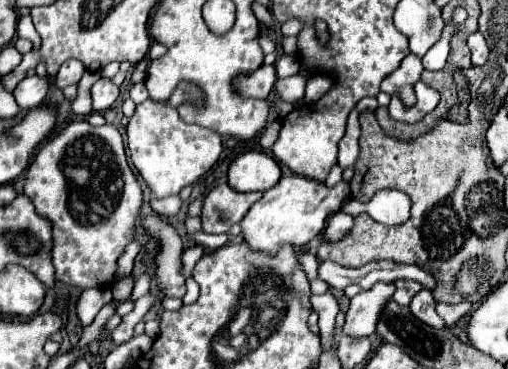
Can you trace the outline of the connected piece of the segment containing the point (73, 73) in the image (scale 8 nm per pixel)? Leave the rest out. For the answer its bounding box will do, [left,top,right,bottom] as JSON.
[53,59,85,87]

